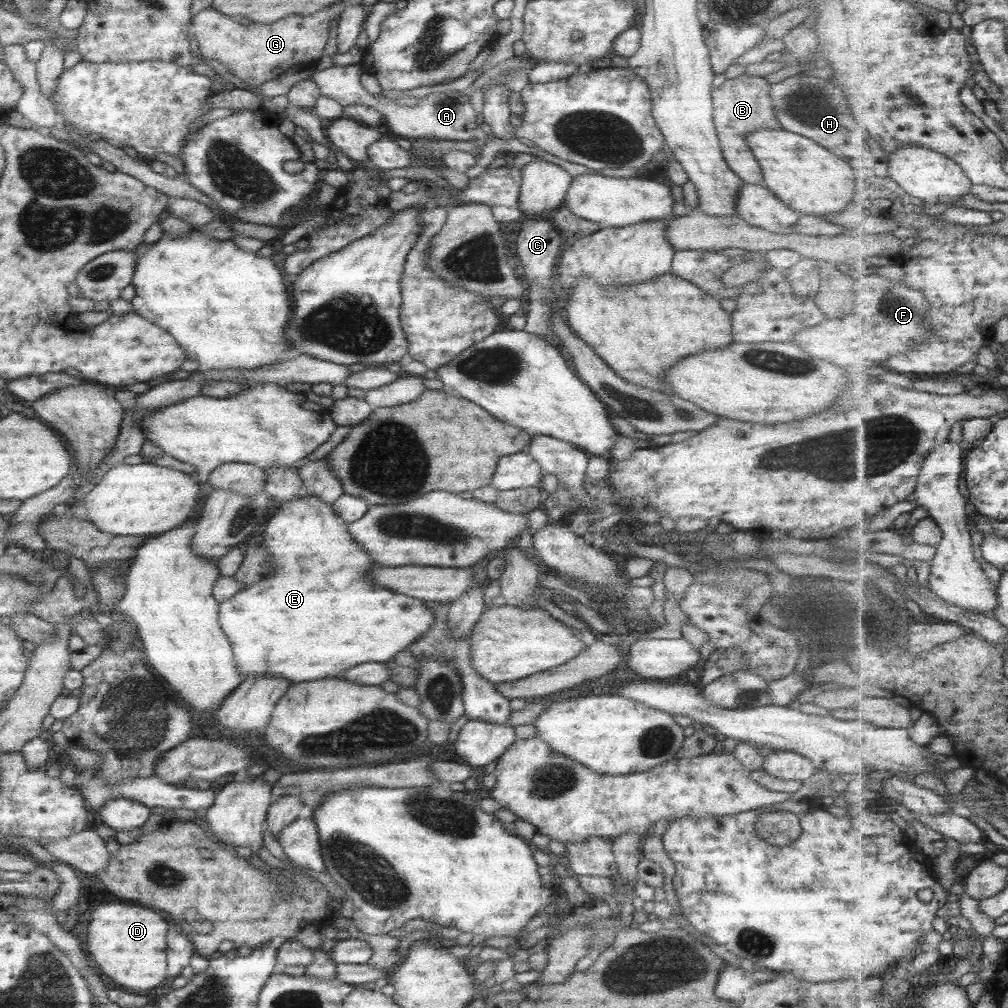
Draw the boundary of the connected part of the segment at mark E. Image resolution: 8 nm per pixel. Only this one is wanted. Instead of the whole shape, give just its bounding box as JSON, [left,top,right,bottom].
[218,494,434,684]

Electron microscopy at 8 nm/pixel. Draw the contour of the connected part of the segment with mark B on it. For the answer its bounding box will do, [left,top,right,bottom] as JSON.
[711,69,779,185]

